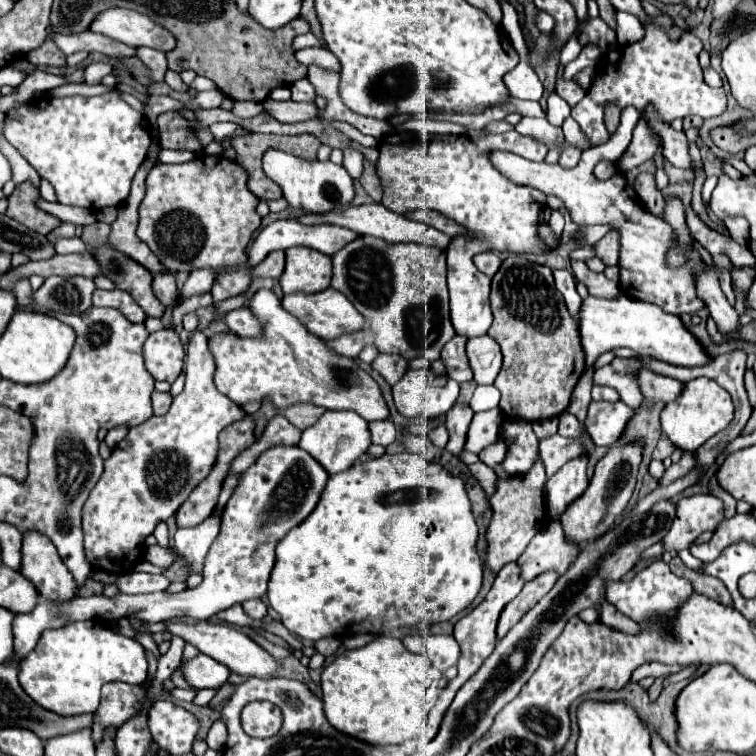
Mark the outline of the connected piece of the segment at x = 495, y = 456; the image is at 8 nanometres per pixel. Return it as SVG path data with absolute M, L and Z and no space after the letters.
M499 438L499 444L493 444L493 448L489 446L489 448L485 448L485 450L479 454L479 460L485 462L489 468L493 468L495 474L497 474L497 478L501 478L501 480L509 478L509 474L501 468L501 460L505 458L505 452L507 452L505 442Z

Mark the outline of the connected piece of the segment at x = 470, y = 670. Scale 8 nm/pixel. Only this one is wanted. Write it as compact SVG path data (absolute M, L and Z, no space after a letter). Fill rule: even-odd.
M509 562L501 568L501 572L497 574L495 582L493 582L493 588L489 590L489 594L485 596L485 600L471 612L467 614L465 618L461 618L457 624L455 624L455 640L461 648L461 656L459 656L459 664L457 664L457 676L453 678L453 682L449 682L449 702L453 700L455 692L481 668L481 664L485 662L485 656L489 656L489 652L493 652L493 644L497 644L497 636L495 636L495 628L497 628L497 620L499 620L499 614L503 610L503 606L507 602L511 602L523 588L525 580L521 578L521 570L519 570L519 564L517 562Z

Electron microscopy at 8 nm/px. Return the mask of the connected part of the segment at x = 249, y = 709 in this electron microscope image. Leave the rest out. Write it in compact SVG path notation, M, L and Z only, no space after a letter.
M251 702L241 712L241 726L253 738L271 738L281 728L281 710L269 702Z

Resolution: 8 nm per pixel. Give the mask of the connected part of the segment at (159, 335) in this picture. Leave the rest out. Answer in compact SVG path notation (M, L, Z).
M169 328L153 332L143 344L143 358L145 368L149 368L149 374L155 380L165 380L173 384L183 370L183 358L185 358L179 334Z

